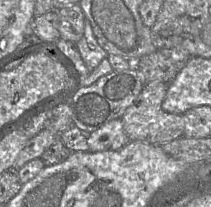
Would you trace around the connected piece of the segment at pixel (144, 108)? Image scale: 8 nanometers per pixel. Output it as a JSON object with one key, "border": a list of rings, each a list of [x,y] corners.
{"border":[[[147,83],[135,102],[121,117],[126,135],[130,141],[164,144],[183,136],[182,115],[165,112],[162,102],[168,84]]]}

